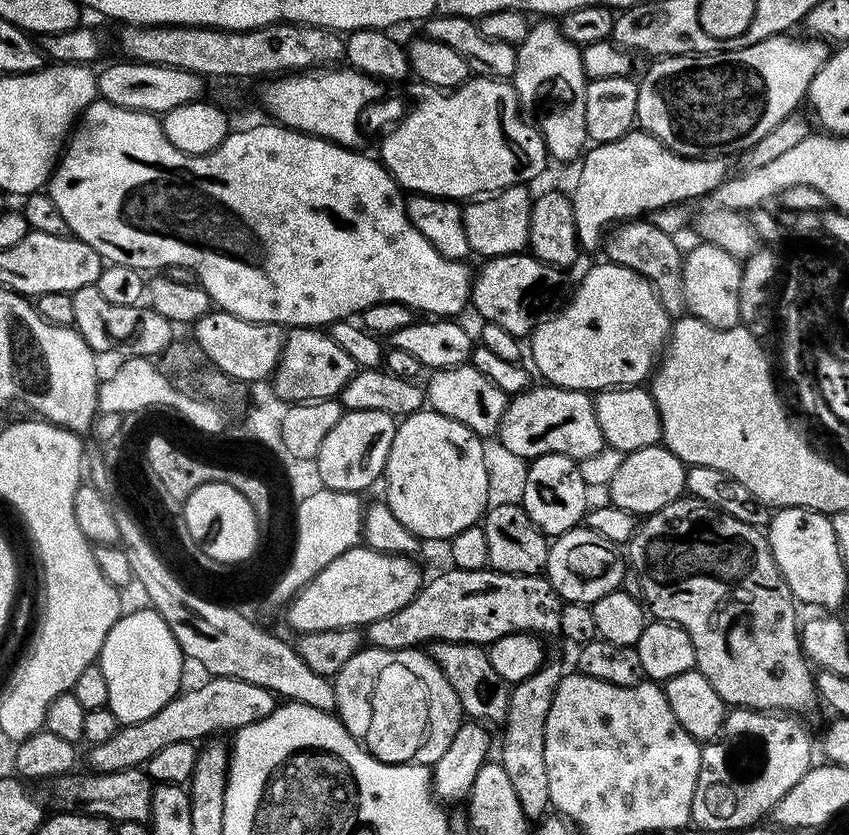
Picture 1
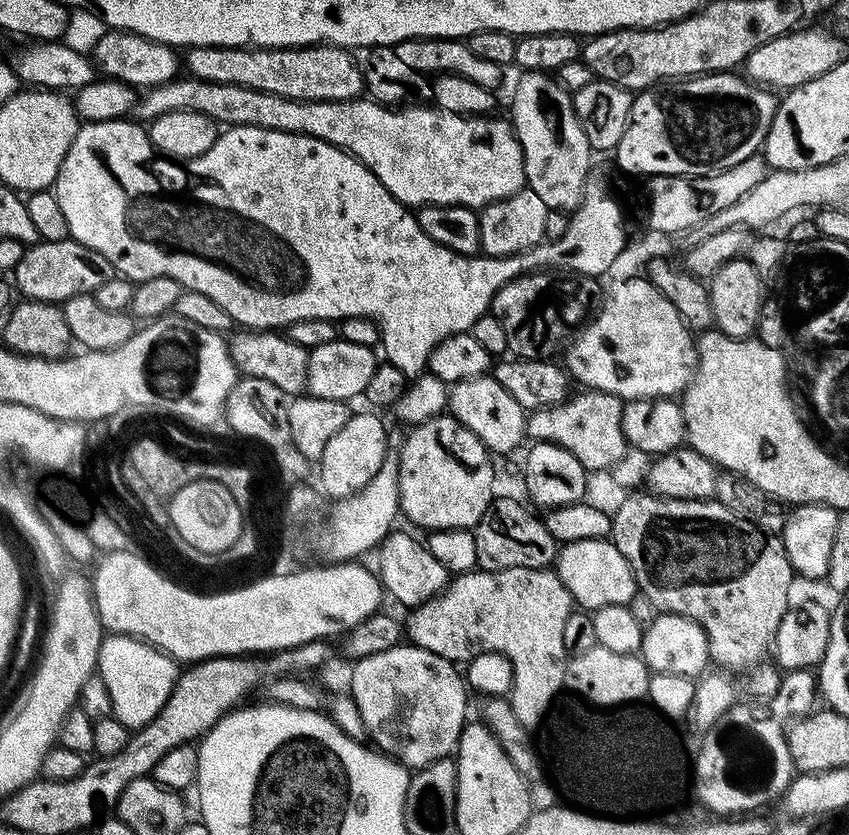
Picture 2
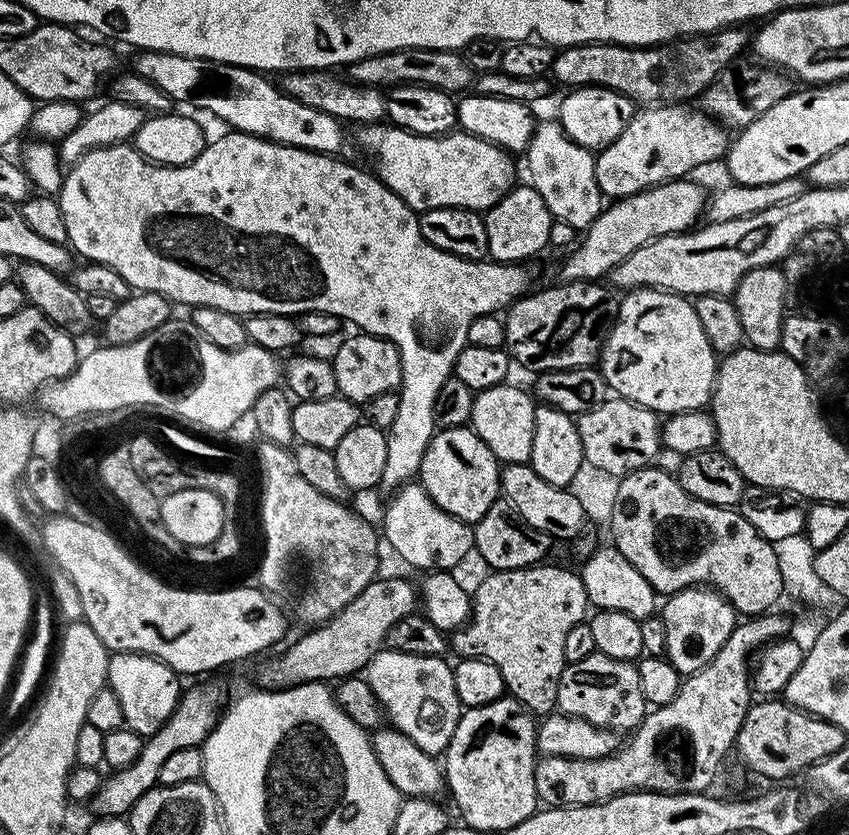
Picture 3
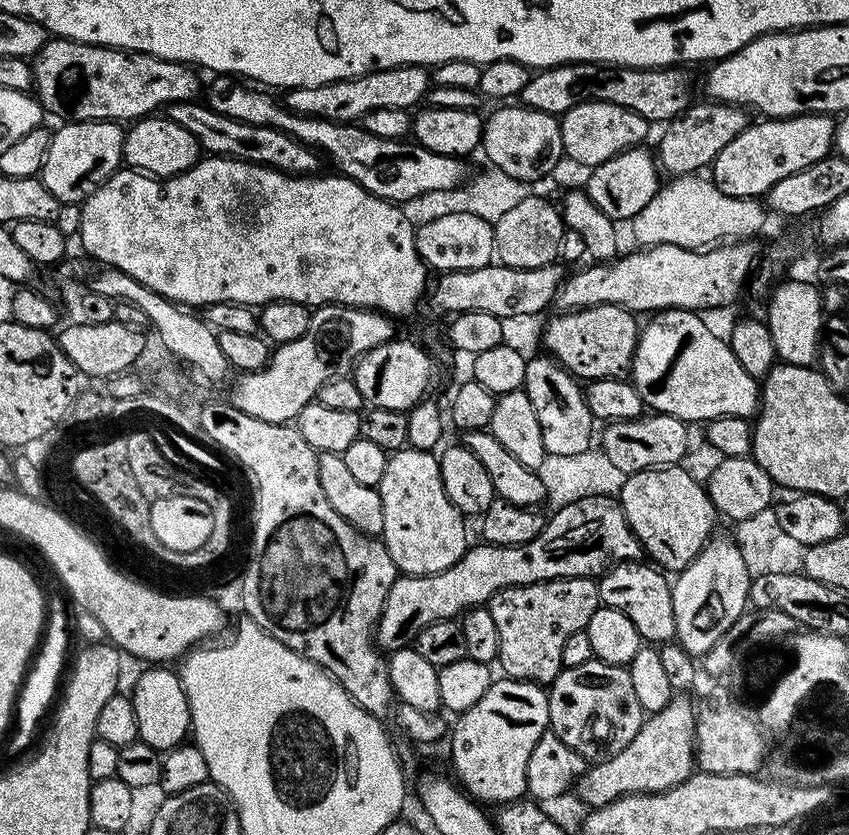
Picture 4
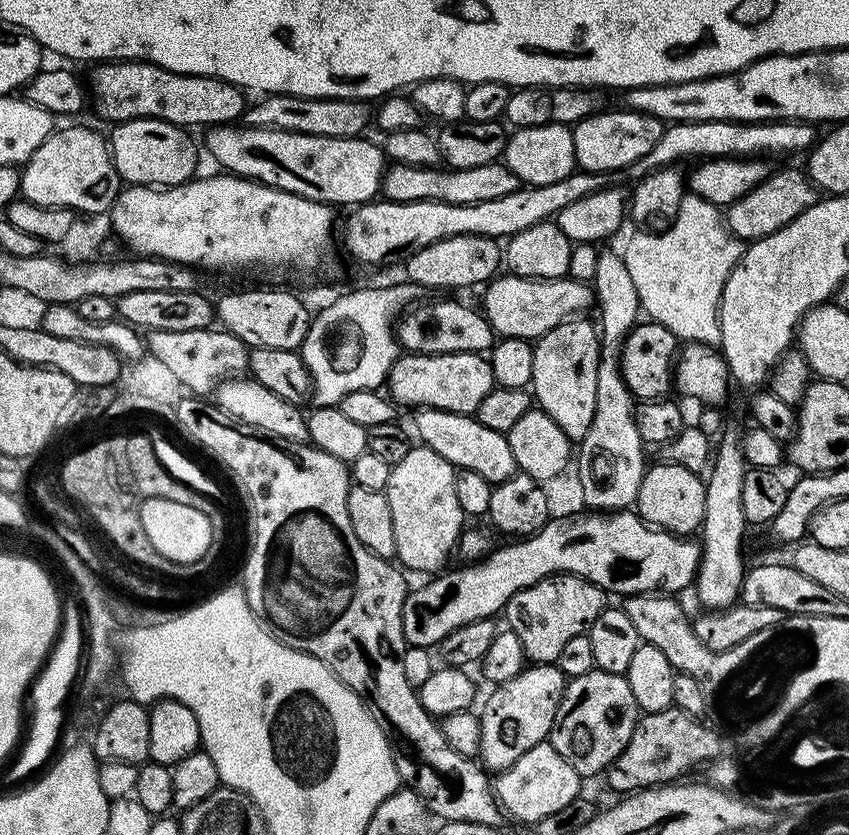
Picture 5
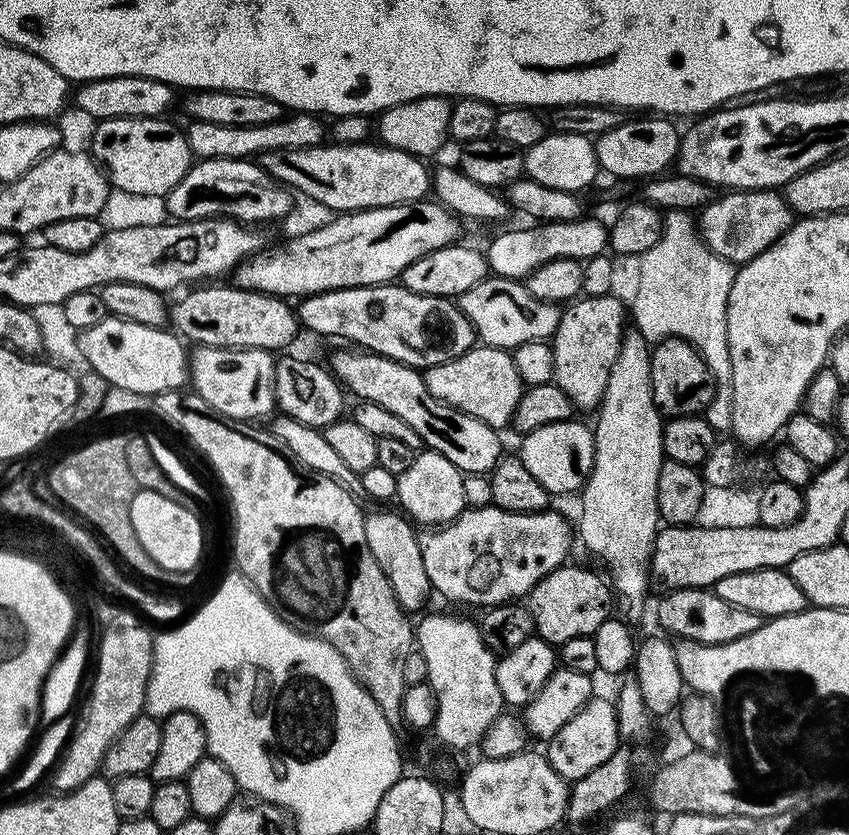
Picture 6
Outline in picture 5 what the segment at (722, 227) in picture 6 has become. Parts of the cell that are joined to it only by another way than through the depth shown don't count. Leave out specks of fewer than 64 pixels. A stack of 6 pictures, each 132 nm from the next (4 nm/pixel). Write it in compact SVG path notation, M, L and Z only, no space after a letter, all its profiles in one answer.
M784 168L781 172L773 171L761 184L754 186L742 198L738 198L733 204L727 205L726 223L728 229L741 240L751 242L761 240L763 236L774 234L782 230L798 214L810 210L818 199L818 189L808 178L807 171L796 168Z

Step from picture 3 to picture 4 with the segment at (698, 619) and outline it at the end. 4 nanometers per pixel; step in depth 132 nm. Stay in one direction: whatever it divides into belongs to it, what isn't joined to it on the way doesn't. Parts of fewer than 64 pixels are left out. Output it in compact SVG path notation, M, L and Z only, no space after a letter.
M717 535L709 539L700 553L675 577L672 584L672 605L674 606L674 626L676 627L675 639L693 658L703 658L708 651L716 645L718 638L734 626L734 622L745 615L750 604L750 577L747 572L746 562L743 561L742 550L739 549L735 539Z

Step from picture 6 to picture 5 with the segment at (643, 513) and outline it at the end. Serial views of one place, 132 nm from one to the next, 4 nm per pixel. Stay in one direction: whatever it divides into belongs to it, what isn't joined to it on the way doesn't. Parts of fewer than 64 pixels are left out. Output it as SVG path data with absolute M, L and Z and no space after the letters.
M601 251L598 270L590 281L594 289L594 304L600 307L598 331L602 337L598 366L598 394L594 406L594 422L584 440L579 441L574 469L581 476L584 502L592 510L628 510L636 503L638 486L646 471L644 439L638 434L634 397L620 373L620 354L628 333L642 316L638 290L626 270L623 255Z

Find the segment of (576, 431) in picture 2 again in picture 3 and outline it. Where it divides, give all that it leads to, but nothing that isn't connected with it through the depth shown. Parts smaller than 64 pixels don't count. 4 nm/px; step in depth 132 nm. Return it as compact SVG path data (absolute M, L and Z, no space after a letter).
M623 398L606 399L602 406L594 406L594 410L583 412L576 425L578 434L582 434L585 461L617 477L649 467L662 447L661 417L649 408Z

